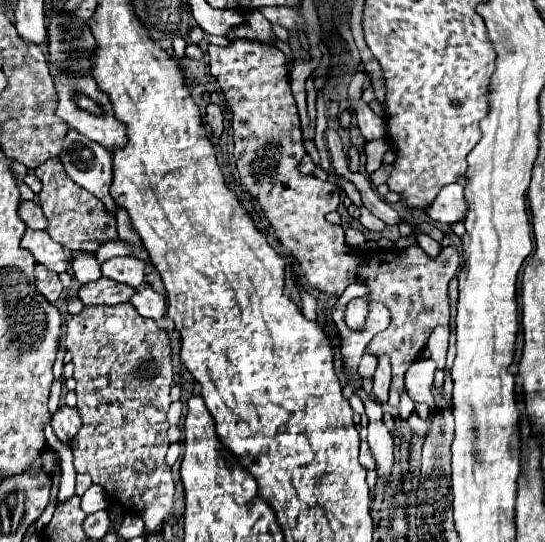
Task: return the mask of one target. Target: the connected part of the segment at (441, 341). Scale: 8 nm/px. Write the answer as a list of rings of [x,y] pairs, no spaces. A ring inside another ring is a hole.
[[[438,326],[430,340],[428,340],[428,350],[430,350],[430,358],[438,364],[438,368],[444,368],[446,364],[446,354],[448,354],[448,336],[450,336],[450,326]]]

